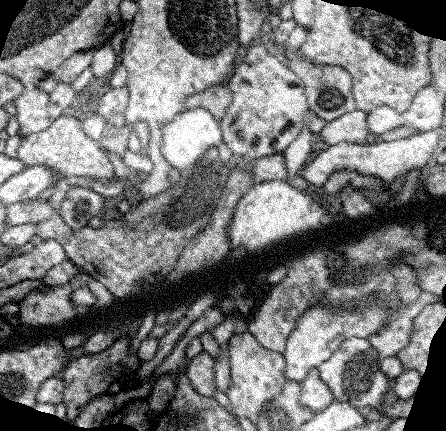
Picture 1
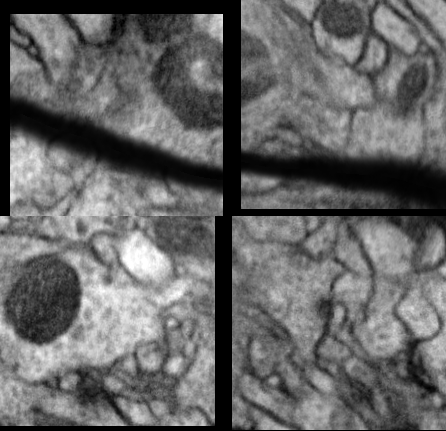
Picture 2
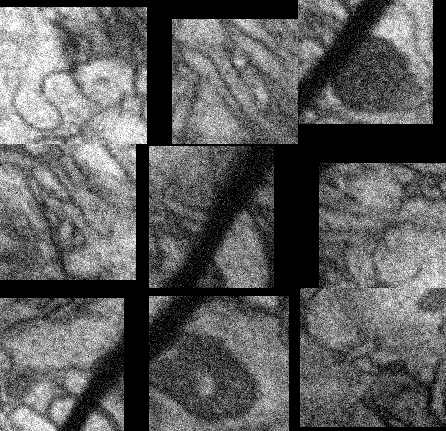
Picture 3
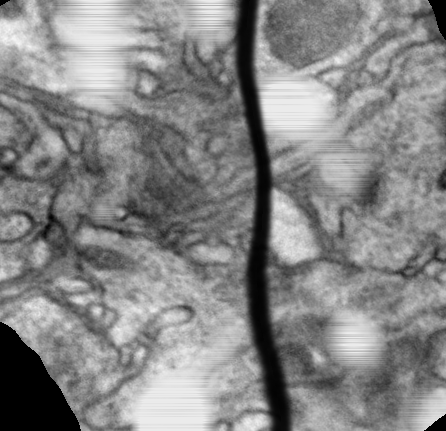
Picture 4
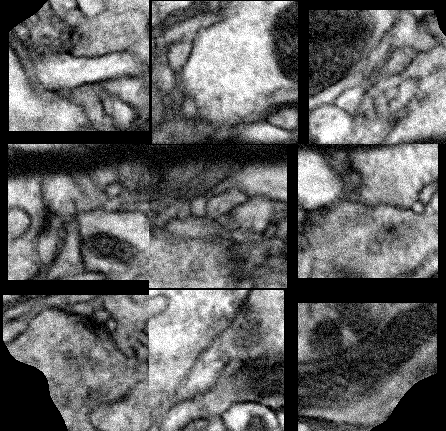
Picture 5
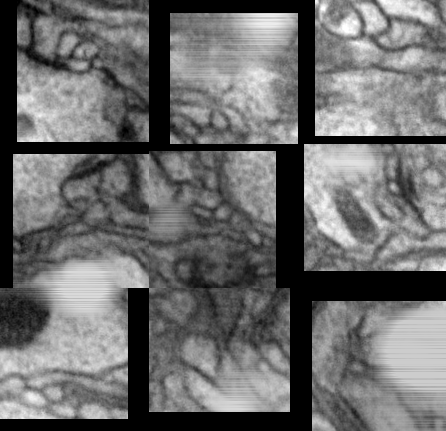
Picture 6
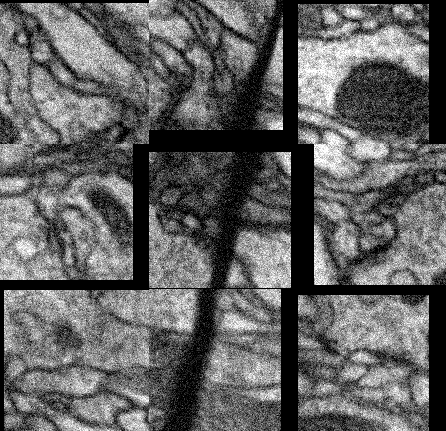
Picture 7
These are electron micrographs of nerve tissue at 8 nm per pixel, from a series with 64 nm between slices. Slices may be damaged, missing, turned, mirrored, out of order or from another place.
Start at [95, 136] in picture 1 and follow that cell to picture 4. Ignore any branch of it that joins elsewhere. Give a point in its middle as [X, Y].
[206, 48]

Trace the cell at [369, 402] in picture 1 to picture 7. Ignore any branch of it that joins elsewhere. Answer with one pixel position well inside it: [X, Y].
[155, 423]

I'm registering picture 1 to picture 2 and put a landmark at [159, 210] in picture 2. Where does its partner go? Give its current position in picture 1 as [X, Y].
[254, 162]

